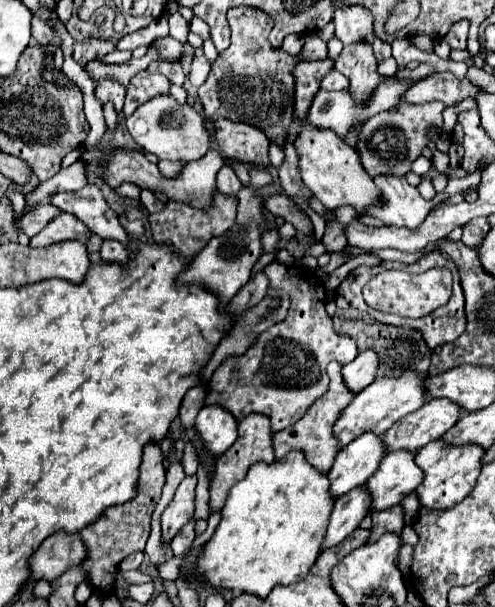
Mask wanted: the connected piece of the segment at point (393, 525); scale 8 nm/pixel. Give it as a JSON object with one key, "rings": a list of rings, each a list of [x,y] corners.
{"rings":[[[395,505],[395,507],[389,507],[389,509],[383,509],[383,511],[373,511],[371,513],[373,517],[373,527],[371,527],[371,543],[377,541],[383,533],[389,533],[389,531],[395,531],[396,535],[401,536],[403,529],[403,507],[401,505]]]}

